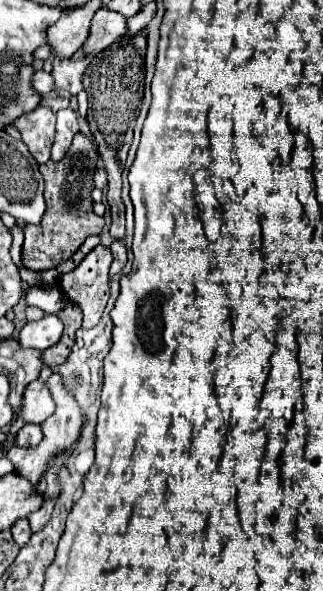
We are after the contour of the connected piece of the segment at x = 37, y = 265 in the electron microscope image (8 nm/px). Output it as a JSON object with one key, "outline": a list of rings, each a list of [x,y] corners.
{"outline":[[[77,133],[75,141],[73,141],[67,157],[63,157],[63,161],[59,161],[59,163],[47,161],[47,163],[39,165],[39,171],[45,179],[47,209],[37,227],[23,225],[23,233],[25,233],[23,251],[21,251],[23,267],[33,269],[33,271],[55,269],[59,263],[67,261],[89,235],[101,233],[105,219],[97,217],[91,207],[93,205],[91,189],[95,187],[93,171],[97,167],[97,161],[99,161],[99,153],[95,149],[95,143],[89,137]]]}

